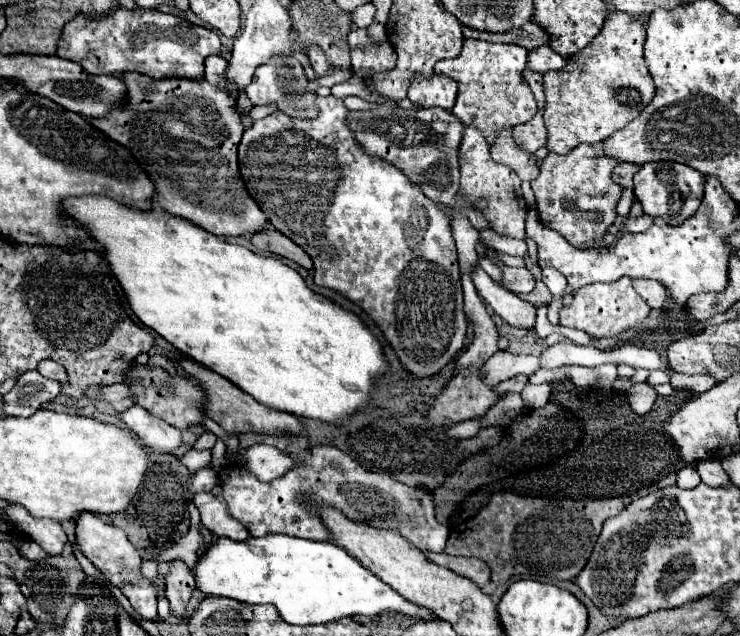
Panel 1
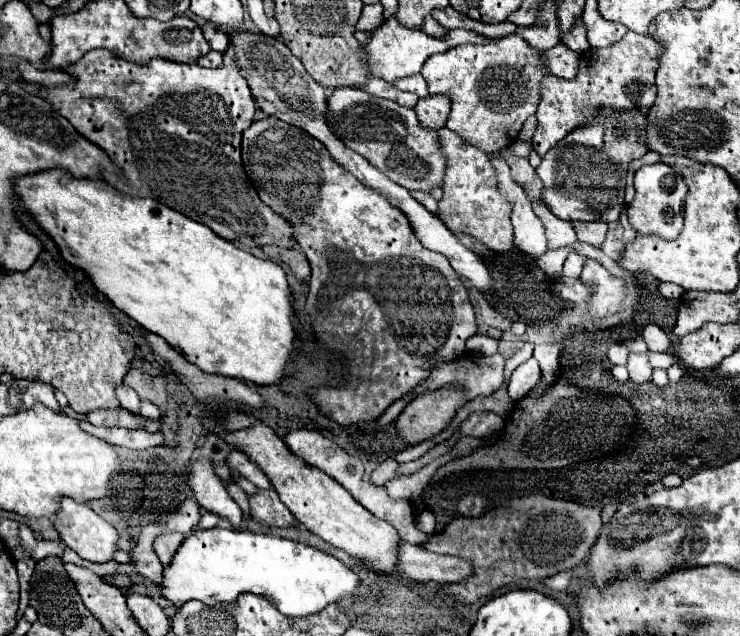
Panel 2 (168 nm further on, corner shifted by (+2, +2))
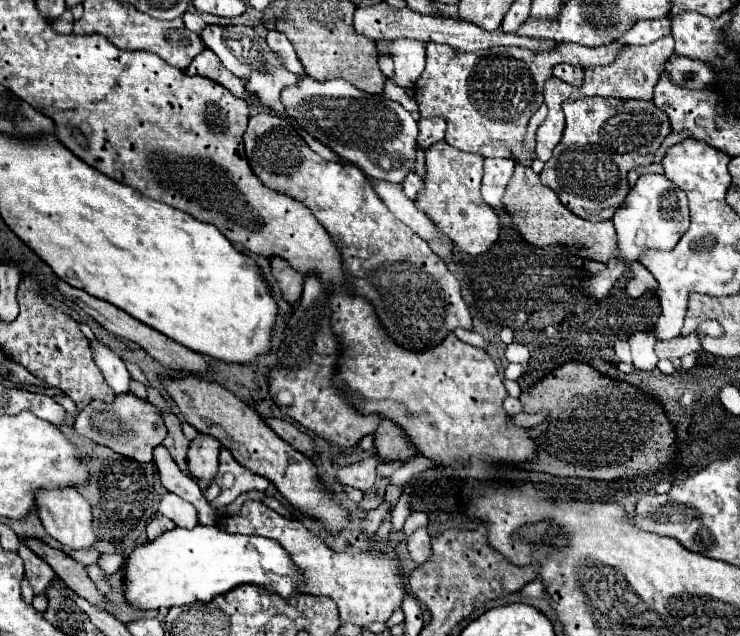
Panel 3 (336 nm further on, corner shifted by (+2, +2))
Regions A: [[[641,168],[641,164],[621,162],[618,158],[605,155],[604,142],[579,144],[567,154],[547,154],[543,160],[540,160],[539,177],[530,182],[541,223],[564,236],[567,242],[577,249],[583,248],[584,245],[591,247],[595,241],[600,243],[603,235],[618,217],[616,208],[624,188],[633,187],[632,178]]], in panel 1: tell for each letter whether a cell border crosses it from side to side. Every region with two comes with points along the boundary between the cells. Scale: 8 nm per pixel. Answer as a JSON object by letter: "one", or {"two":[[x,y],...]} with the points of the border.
{"A":{"two":[[622,162],[613,170],[611,176],[623,189]]}}

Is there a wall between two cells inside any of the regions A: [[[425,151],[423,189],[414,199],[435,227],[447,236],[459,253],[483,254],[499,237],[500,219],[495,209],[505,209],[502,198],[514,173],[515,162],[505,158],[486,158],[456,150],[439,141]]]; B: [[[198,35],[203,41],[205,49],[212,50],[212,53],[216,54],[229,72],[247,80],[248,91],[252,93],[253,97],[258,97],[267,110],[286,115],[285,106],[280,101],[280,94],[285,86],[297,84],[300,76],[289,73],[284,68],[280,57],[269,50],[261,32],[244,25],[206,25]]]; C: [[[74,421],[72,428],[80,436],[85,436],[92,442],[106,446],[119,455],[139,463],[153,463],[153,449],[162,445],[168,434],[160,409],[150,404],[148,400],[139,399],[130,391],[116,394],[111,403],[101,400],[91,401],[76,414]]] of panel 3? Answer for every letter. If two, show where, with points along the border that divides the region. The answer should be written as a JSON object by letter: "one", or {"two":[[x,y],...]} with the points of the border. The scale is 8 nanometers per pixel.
{"A":{"two":[[484,159],[479,190],[482,199],[494,209]]},"B":"one","C":"one"}

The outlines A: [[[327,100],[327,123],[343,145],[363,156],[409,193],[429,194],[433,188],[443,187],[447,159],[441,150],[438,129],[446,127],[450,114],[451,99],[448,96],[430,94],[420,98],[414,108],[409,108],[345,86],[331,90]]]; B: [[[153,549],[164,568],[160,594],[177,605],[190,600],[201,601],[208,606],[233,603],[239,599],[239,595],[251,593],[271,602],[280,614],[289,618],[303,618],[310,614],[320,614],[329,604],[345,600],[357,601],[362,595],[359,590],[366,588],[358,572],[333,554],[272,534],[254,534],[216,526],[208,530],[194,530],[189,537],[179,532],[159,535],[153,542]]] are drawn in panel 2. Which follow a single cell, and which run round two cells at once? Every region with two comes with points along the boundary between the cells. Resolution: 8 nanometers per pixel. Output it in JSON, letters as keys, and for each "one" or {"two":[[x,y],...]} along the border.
{"A":{"two":[[414,108],[418,120],[425,127],[437,129]]},"B":{"two":[[185,536],[174,553],[165,569]]}}

